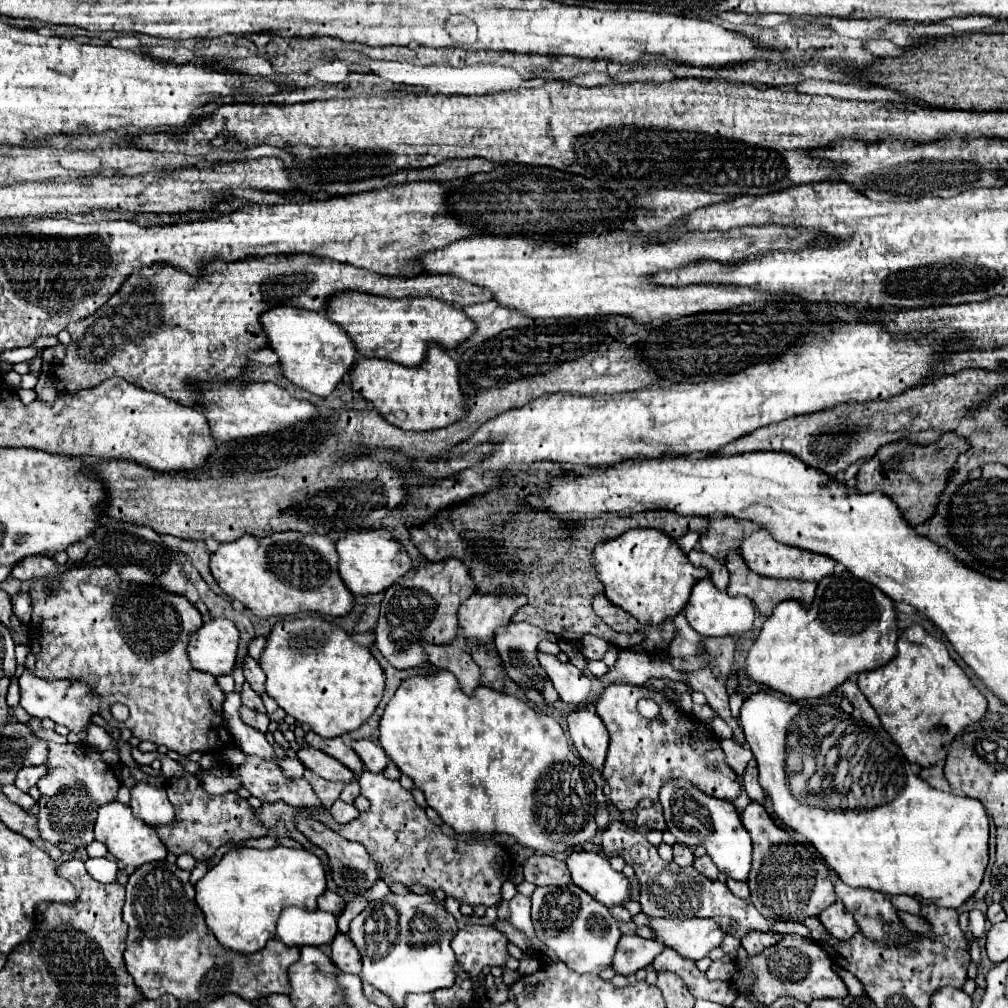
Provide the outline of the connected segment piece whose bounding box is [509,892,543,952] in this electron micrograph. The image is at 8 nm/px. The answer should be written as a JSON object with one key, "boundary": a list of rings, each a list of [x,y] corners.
{"boundary":[[[517,892],[517,896],[509,902],[509,908],[511,908],[511,924],[521,930],[529,940],[531,940],[531,946],[533,950],[541,950],[541,942],[537,940],[535,932],[533,932],[533,924],[531,924],[531,898],[529,896],[523,896]]]}

